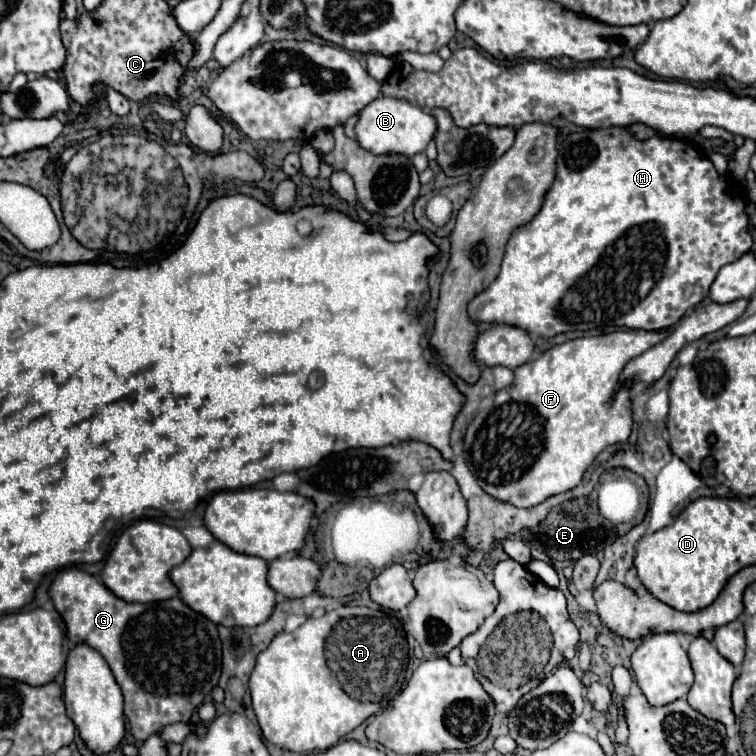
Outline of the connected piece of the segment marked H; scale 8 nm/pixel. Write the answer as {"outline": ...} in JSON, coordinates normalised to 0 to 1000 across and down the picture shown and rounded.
{"outline":[[[794,168],[794,171],[772,171],[759,173],[746,181],[738,192],[735,210],[735,237],[725,255],[720,258],[720,269],[712,284],[693,300],[683,303],[669,324],[669,337],[664,345],[661,364],[656,372],[640,382],[622,403],[619,414],[627,425],[638,427],[675,427],[698,440],[709,440],[717,446],[733,446],[746,438],[775,438],[783,433],[831,433],[831,435],[886,435],[892,433],[913,409],[918,409],[931,393],[937,393],[939,377],[947,369],[947,361],[955,351],[974,345],[981,335],[995,327],[995,308],[987,282],[987,250],[979,247],[966,231],[952,231],[942,213],[931,205],[931,200],[915,184],[899,181],[870,181],[862,179],[852,187],[841,184],[828,168]]]}

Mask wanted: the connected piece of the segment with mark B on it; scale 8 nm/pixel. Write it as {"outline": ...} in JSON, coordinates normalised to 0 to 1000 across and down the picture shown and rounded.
{"outline":[[[500,128],[476,147],[476,157],[471,163],[471,184],[476,194],[495,205],[529,202],[545,208],[563,197],[566,187],[577,179],[577,168],[579,165],[574,152],[561,147],[556,139],[521,128]]]}

